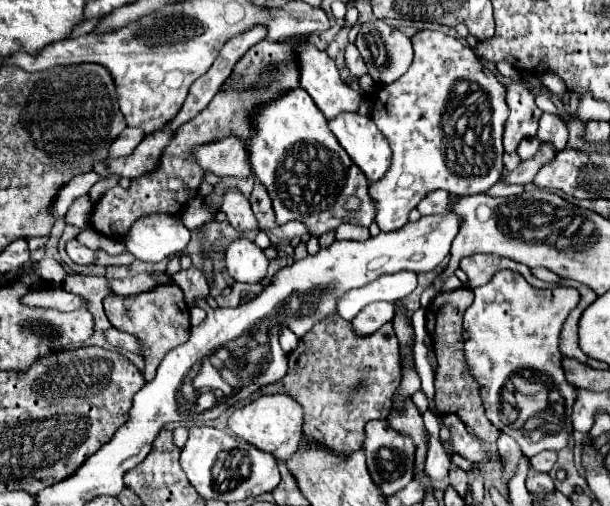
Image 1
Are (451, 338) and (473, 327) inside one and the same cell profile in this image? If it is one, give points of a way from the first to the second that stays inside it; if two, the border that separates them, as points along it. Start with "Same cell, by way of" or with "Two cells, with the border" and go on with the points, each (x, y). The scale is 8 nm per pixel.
Two cells, with the border (473, 289), (474, 301), (463, 317), (463, 349), (468, 372), (479, 383), (485, 411)

